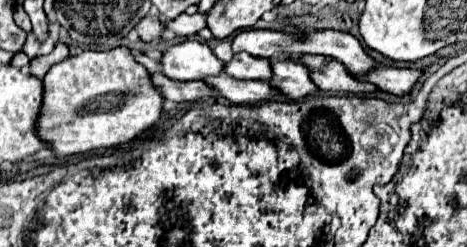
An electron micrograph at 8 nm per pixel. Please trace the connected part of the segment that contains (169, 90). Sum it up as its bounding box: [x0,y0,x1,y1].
[151,72,215,102]

